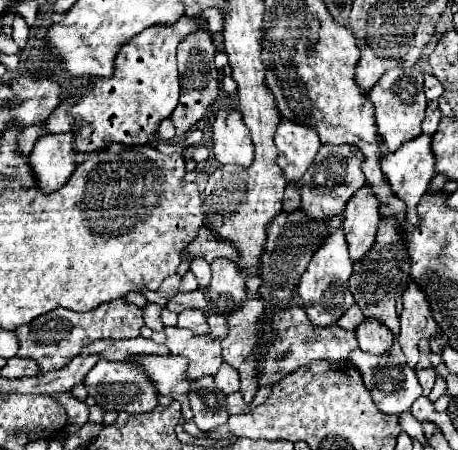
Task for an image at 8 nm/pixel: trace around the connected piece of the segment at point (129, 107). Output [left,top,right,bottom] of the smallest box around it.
[43,16,201,152]

